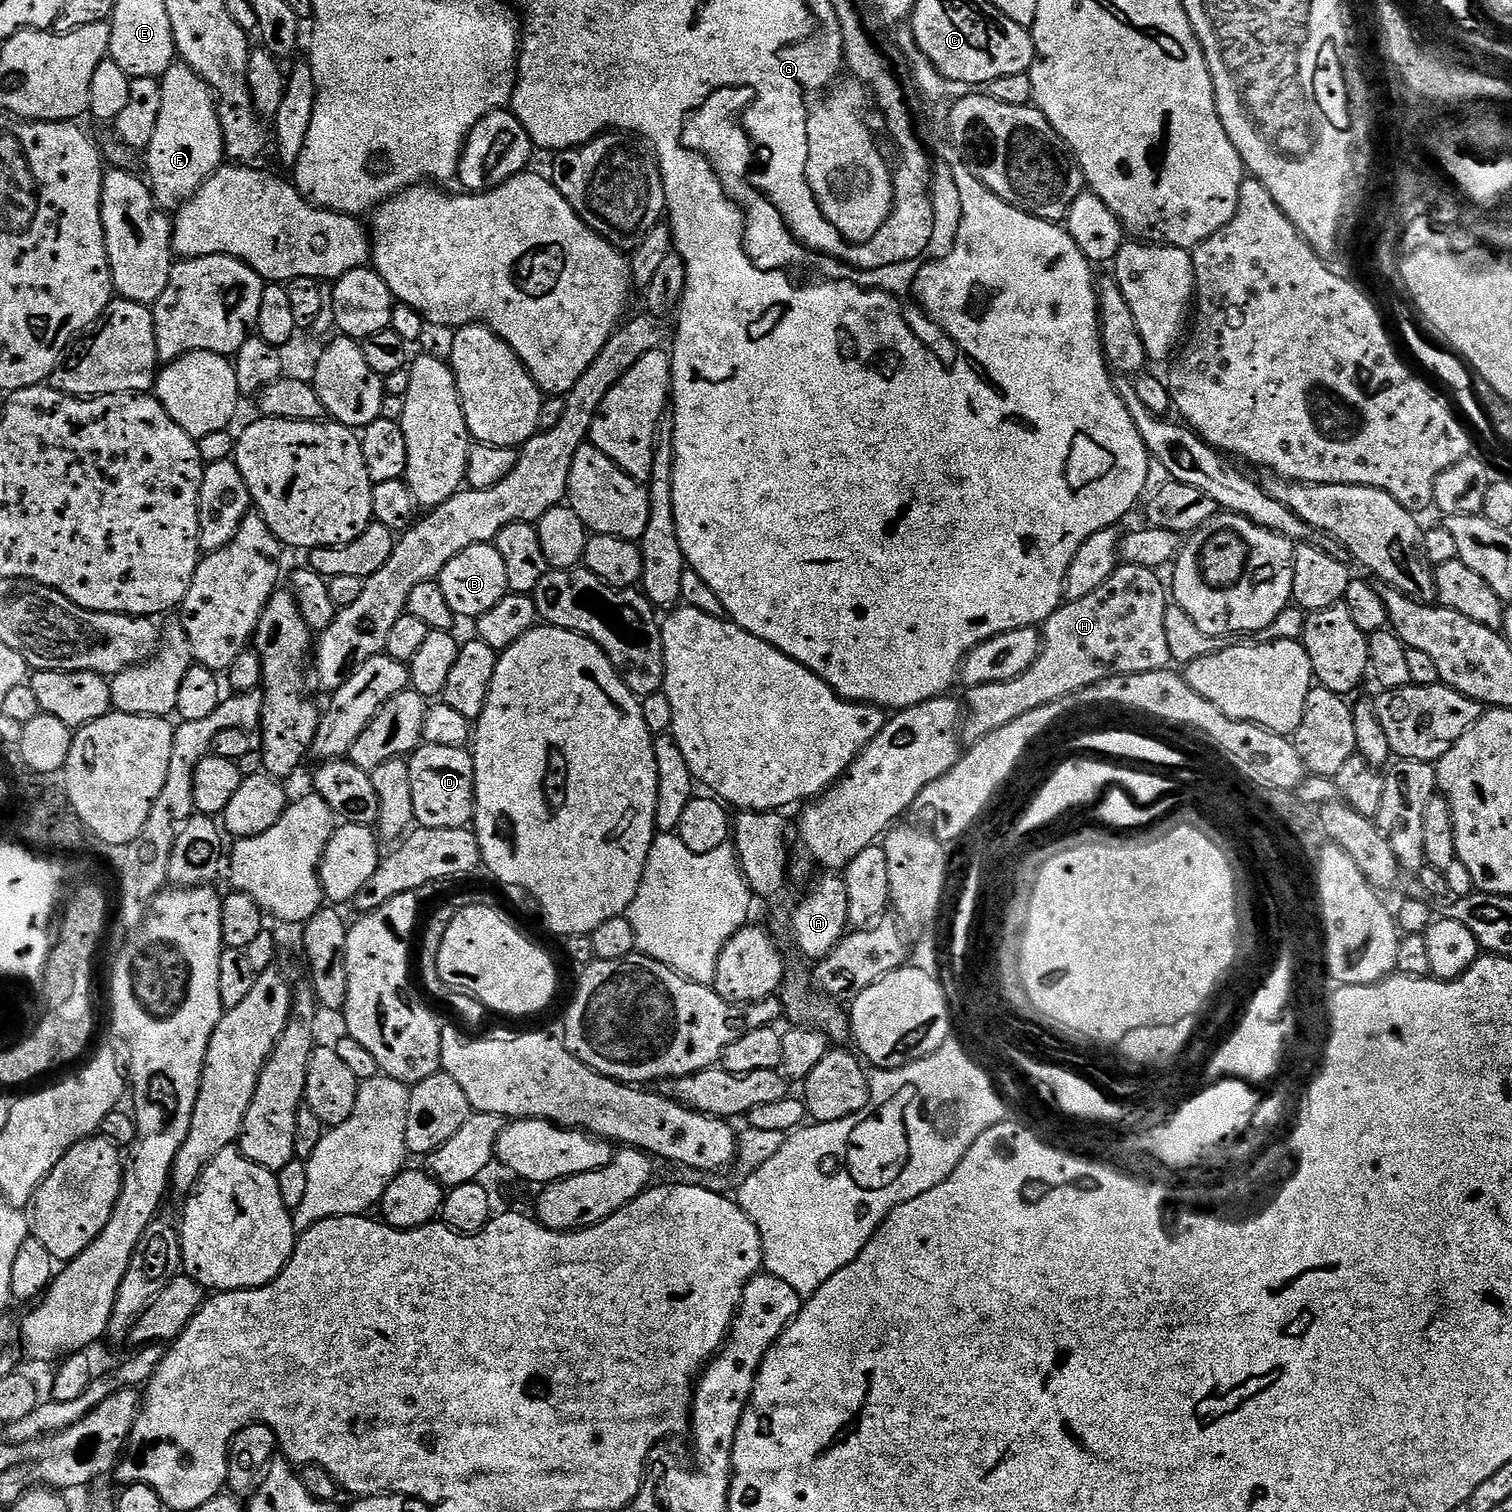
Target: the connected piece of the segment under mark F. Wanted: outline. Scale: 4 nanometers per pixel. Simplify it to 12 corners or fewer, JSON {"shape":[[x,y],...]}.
{"shape":[[189,64],[160,80],[146,150],[176,210],[225,163],[216,98]]}

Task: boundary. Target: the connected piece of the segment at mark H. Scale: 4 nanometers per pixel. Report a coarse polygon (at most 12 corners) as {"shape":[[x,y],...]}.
{"shape":[[1121,563],[1042,625],[1018,678],[967,689],[962,740],[1172,664],[1161,573]]}

